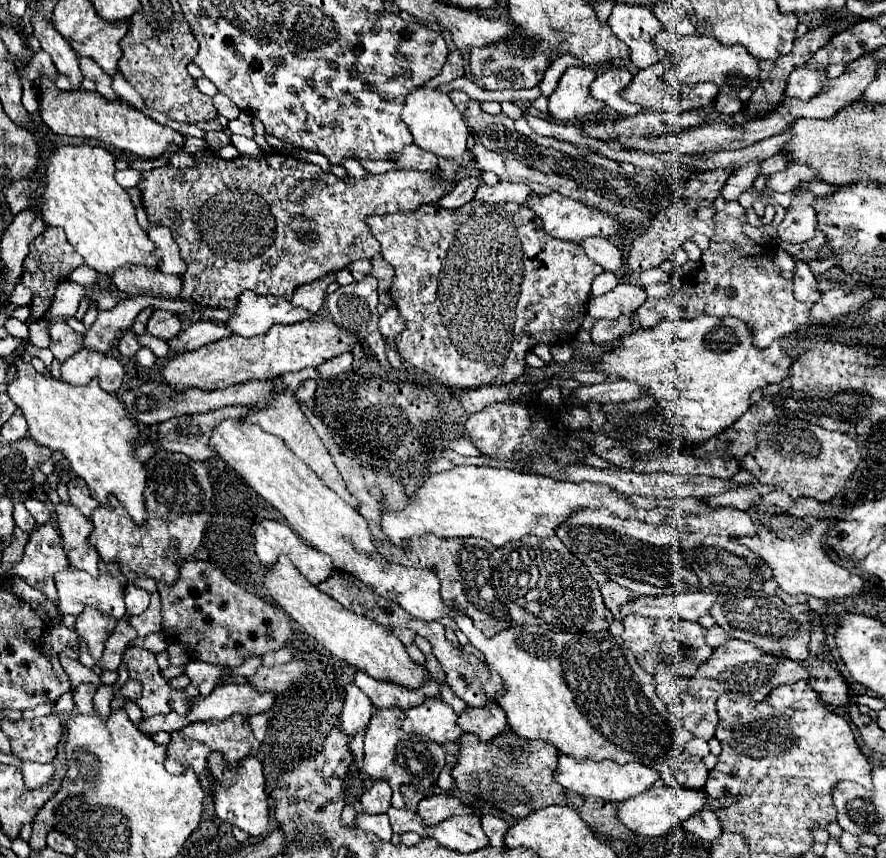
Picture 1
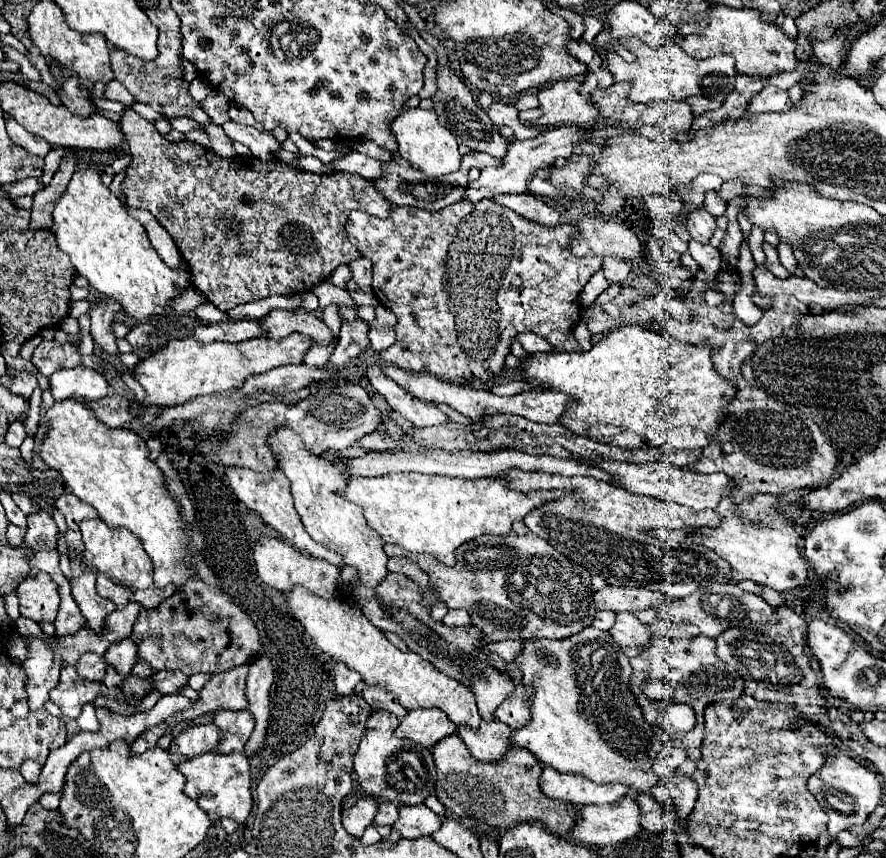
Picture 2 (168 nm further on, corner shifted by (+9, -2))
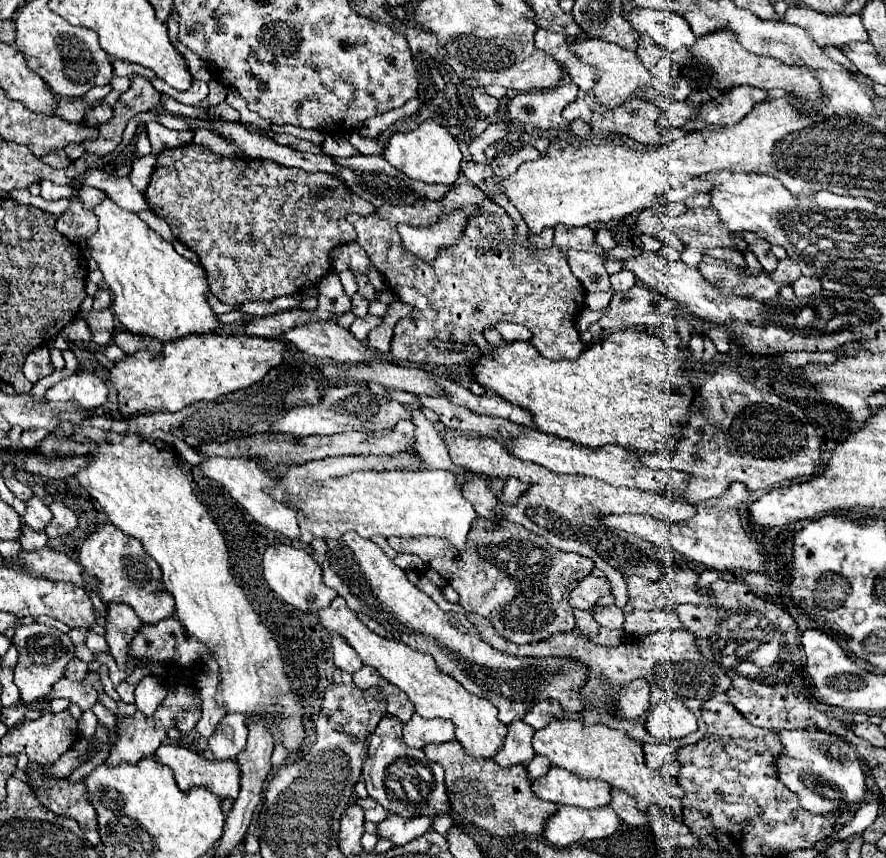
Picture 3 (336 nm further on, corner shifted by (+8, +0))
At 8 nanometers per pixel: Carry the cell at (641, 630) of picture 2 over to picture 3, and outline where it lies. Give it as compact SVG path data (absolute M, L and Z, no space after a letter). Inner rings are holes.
M596 606L592 610L592 616L600 626L606 626L612 630L620 630L624 624L624 612L618 606Z

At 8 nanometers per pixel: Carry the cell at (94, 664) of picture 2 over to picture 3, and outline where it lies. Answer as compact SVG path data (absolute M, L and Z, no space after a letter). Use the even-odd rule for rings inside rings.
M72 658L68 662L68 666L64 668L64 678L68 678L68 680L84 680L86 672L88 672L88 664L84 664L78 658Z

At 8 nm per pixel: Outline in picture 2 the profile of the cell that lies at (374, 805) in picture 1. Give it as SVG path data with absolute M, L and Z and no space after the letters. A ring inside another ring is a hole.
M361 796L355 806L343 810L343 826L351 836L361 838L363 830L373 824L377 814L377 800L373 796Z

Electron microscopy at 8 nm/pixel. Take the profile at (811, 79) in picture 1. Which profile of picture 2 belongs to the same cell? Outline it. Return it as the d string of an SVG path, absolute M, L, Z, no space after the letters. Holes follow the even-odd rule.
M775 86L763 88L759 94L755 94L755 100L751 100L749 112L787 112L793 106L793 100L789 98L787 90L779 90Z

